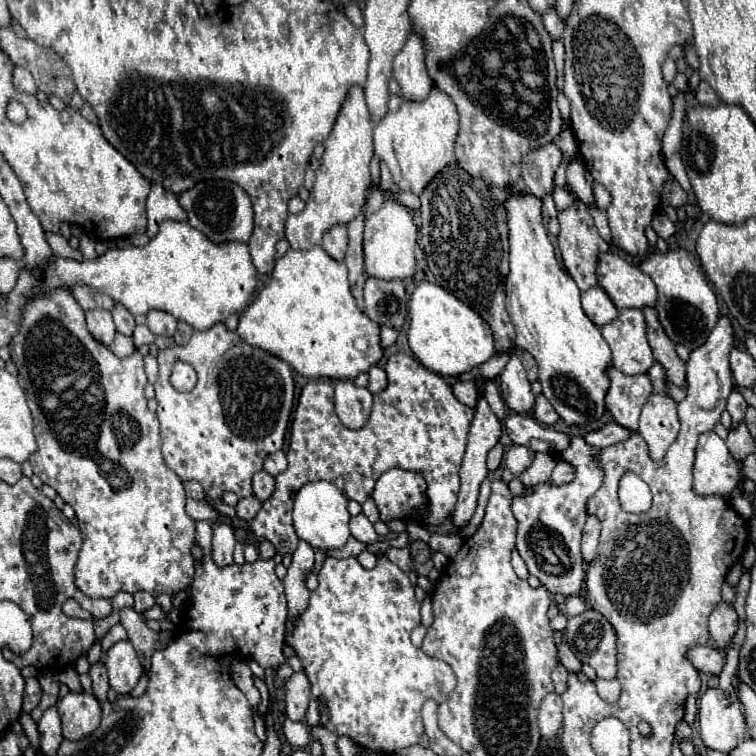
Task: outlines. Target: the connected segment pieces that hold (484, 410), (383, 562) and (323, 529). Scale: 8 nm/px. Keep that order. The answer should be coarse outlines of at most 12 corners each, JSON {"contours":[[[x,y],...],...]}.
{"contours":[[[487,400],[477,402],[461,490],[451,514],[455,528],[467,526],[479,486],[487,478],[487,454],[501,438],[501,420]],[[379,556],[327,558],[285,644],[307,726],[395,754],[427,735],[449,664],[411,644],[419,602]],[[331,482],[295,498],[293,526],[313,548],[343,548],[347,498]]]}

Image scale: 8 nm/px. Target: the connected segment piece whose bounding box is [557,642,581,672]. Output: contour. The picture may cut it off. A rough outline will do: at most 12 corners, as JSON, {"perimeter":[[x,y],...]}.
{"perimeter":[[563,642],[559,648],[559,662],[569,670],[577,672],[581,662]]}

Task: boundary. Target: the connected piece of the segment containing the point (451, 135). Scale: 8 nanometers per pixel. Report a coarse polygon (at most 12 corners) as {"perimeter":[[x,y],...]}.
{"perimeter":[[433,84],[375,124],[375,154],[421,194],[455,162],[459,112]]}

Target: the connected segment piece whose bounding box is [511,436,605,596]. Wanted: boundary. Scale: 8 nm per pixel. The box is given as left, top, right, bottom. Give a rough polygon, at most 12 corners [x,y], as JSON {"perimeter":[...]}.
{"perimeter":[[571,436],[567,484],[515,496],[517,550],[563,596],[585,580],[587,500],[605,480],[601,448]]}

